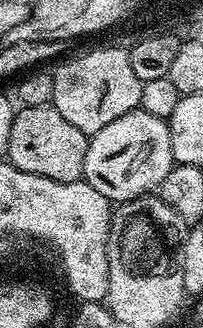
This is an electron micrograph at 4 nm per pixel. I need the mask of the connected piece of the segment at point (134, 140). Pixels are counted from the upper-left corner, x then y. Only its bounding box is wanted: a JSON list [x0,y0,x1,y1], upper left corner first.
[83,109,174,204]

